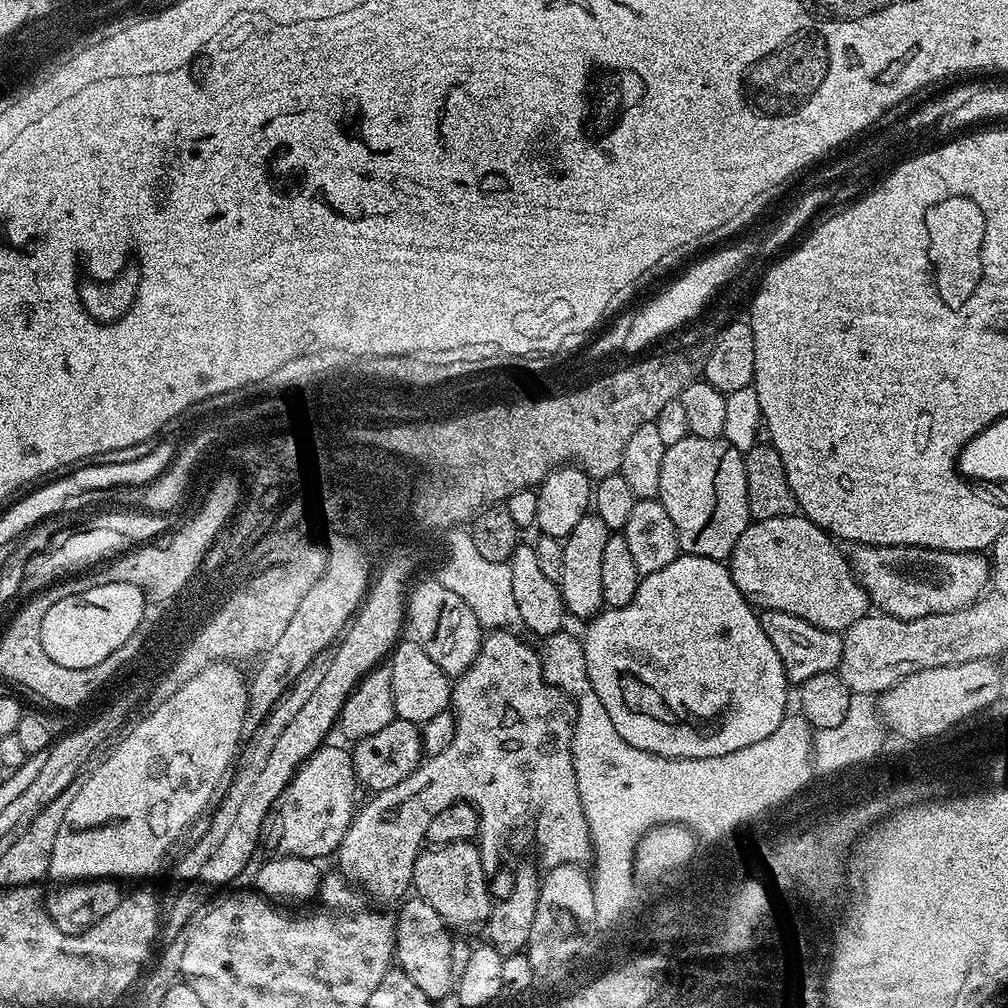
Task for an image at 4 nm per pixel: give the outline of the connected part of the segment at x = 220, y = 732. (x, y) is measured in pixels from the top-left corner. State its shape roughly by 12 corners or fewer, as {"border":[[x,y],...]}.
{"border":[[209,663],[89,774],[54,838],[72,936],[199,816],[249,681]]}

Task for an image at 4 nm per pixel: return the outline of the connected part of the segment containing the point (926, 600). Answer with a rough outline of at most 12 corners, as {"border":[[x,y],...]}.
{"border":[[857,544],[871,607],[899,620],[964,608],[988,587],[978,552]]}

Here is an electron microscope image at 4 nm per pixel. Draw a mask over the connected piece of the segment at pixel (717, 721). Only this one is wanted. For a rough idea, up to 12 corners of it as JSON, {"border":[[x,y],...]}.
{"border":[[680,554],[589,620],[638,750],[762,742],[790,682],[727,563]]}

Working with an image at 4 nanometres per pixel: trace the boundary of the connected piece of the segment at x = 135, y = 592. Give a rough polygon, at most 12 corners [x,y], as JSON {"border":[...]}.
{"border":[[94,585],[48,612],[57,663],[111,661],[143,621],[144,591]]}

